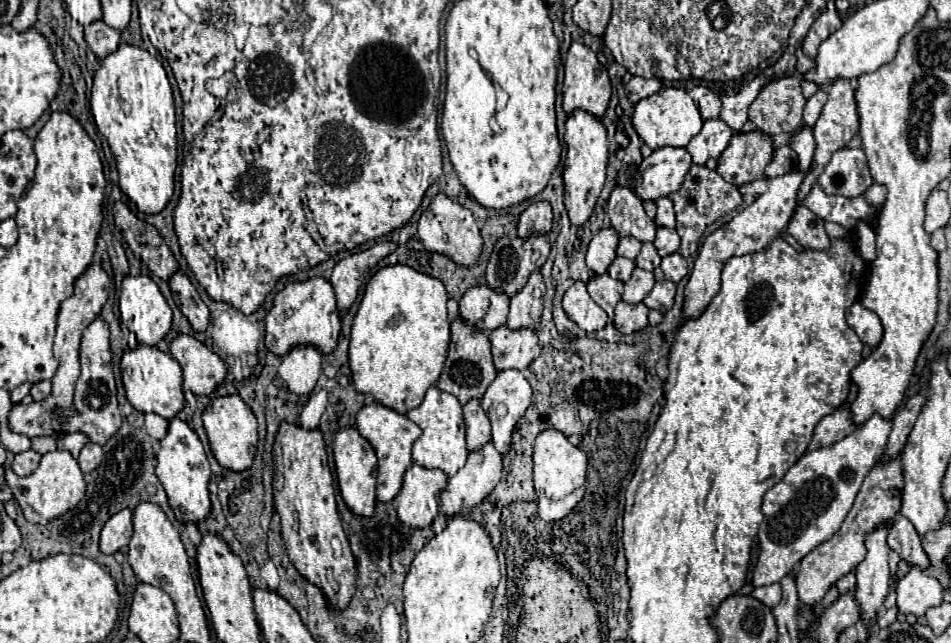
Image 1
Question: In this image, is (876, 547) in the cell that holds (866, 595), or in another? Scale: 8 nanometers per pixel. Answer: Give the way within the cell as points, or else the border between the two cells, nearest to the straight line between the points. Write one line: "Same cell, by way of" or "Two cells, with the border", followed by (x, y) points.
Same cell, by way of (868, 573)

